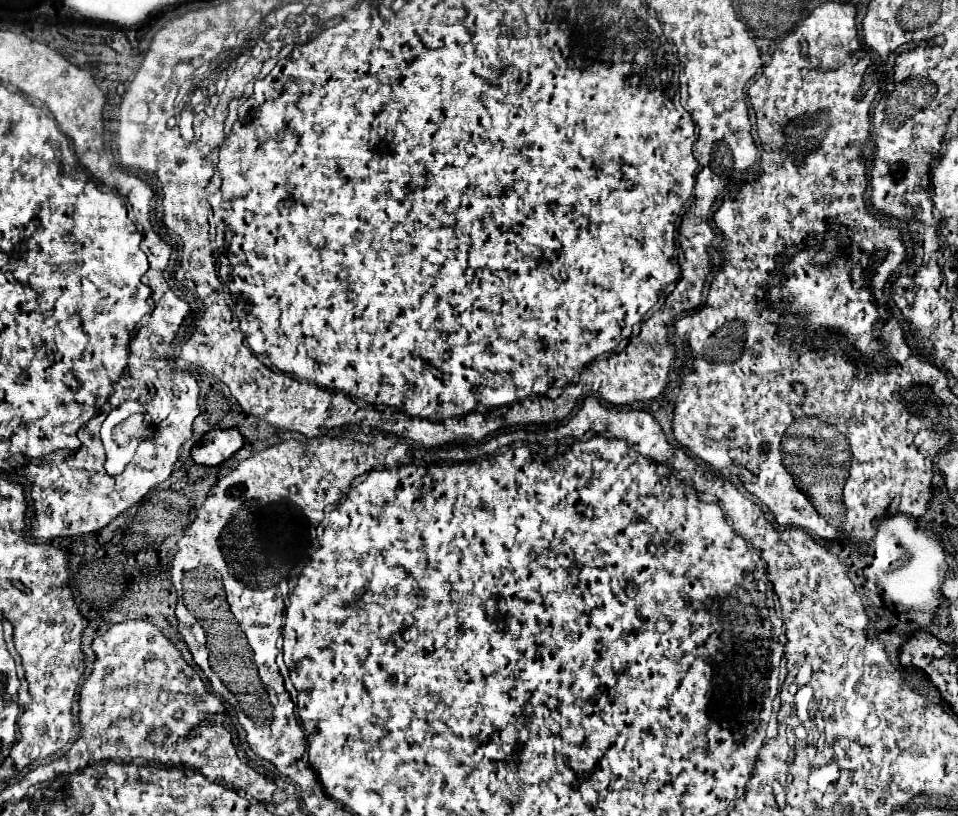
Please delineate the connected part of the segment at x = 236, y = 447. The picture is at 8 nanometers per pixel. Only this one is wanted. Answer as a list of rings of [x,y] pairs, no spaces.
[[[212,429],[192,449],[192,459],[200,465],[220,465],[244,447],[246,439],[238,429]]]

